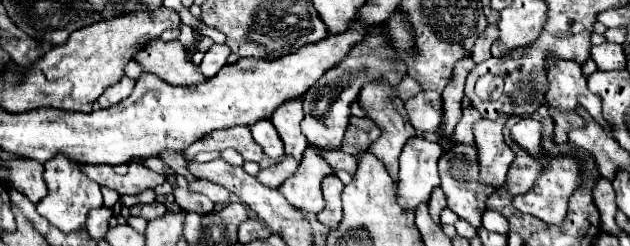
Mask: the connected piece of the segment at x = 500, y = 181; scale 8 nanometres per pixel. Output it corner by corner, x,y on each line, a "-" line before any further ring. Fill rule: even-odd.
498,117
496,121
482,119
474,125
480,181
486,181
486,185
492,185
496,189
506,183
508,167
514,161
512,149
504,143
504,133
502,133
504,123
506,117

